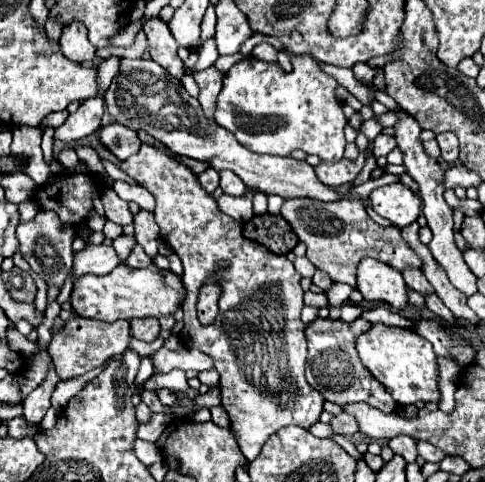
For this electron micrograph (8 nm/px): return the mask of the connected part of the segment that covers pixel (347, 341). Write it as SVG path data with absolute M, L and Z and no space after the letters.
M318 317L306 327L306 339L308 339L308 363L306 363L306 381L324 395L326 401L348 405L356 401L364 401L370 407L376 407L384 413L396 411L398 403L392 399L392 395L372 377L368 371L364 371L364 365L356 353L356 337L366 333L372 323L358 317L352 323L344 323L342 319L322 319Z

